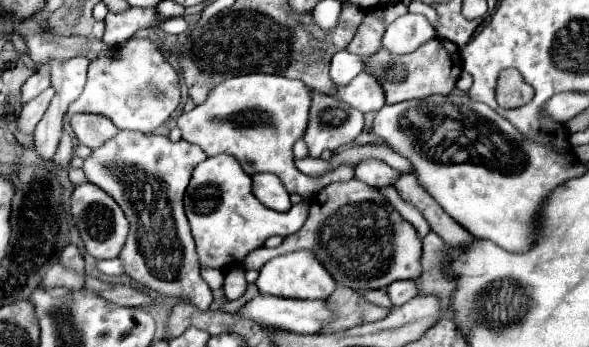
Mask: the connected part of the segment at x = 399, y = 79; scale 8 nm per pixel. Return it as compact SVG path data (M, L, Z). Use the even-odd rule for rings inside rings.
M433 38L415 52L403 56L389 54L381 48L365 62L365 70L369 70L383 84L387 104L397 104L405 100L421 100L433 94L449 94L455 88L455 82L461 74L461 58L459 48L453 42Z

